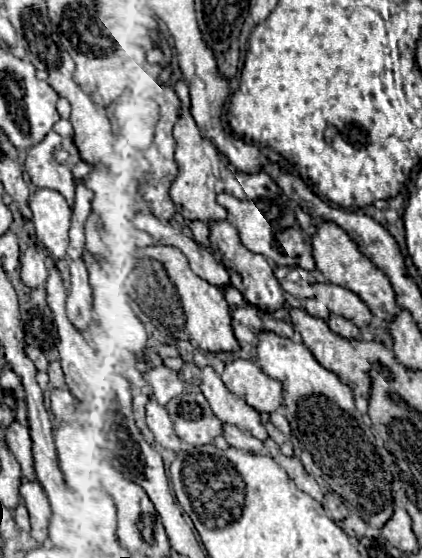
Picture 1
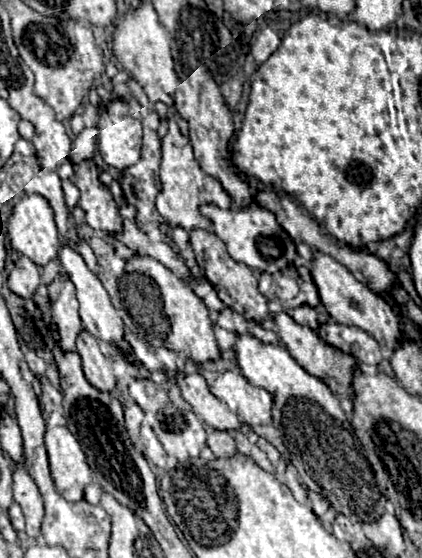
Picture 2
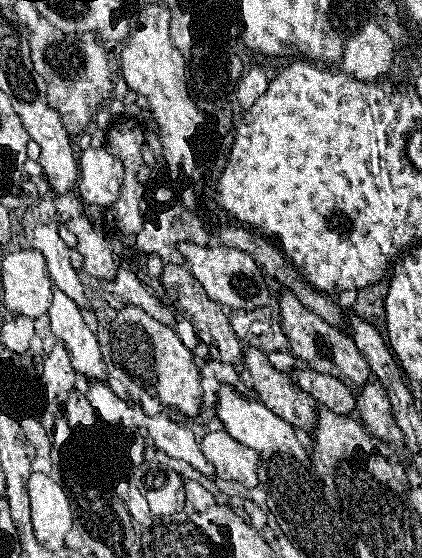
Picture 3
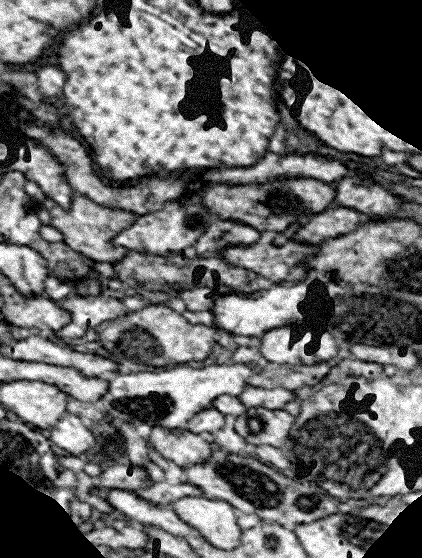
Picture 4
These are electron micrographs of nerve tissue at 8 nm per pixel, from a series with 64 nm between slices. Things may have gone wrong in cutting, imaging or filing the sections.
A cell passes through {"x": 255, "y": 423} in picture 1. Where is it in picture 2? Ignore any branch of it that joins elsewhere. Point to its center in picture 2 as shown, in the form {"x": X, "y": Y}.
{"x": 214, "y": 415}

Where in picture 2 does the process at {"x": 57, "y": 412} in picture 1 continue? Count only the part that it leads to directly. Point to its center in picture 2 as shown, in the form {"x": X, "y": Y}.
{"x": 52, "y": 400}

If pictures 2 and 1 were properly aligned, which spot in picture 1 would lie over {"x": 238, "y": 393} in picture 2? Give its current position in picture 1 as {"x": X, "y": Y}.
{"x": 249, "y": 379}

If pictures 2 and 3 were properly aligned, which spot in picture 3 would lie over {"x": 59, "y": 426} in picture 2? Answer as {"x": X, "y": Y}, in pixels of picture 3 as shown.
{"x": 45, "y": 476}

